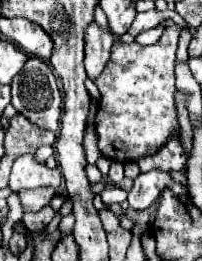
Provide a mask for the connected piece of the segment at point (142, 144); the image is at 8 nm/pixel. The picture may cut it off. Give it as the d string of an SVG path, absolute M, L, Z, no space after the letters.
M169 26L159 42L141 46L137 42L121 44L115 40L111 60L97 78L101 92L95 126L99 134L99 150L111 160L137 160L145 154L155 154L167 142L167 136L177 132L177 112L173 102L175 92L175 52L181 28Z

